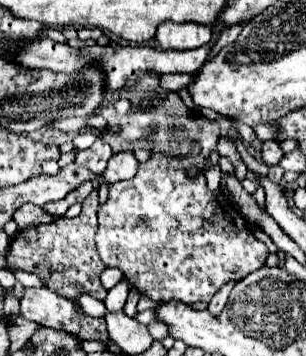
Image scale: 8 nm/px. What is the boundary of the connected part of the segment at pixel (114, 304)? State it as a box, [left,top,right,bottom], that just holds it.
[105,280,129,312]

